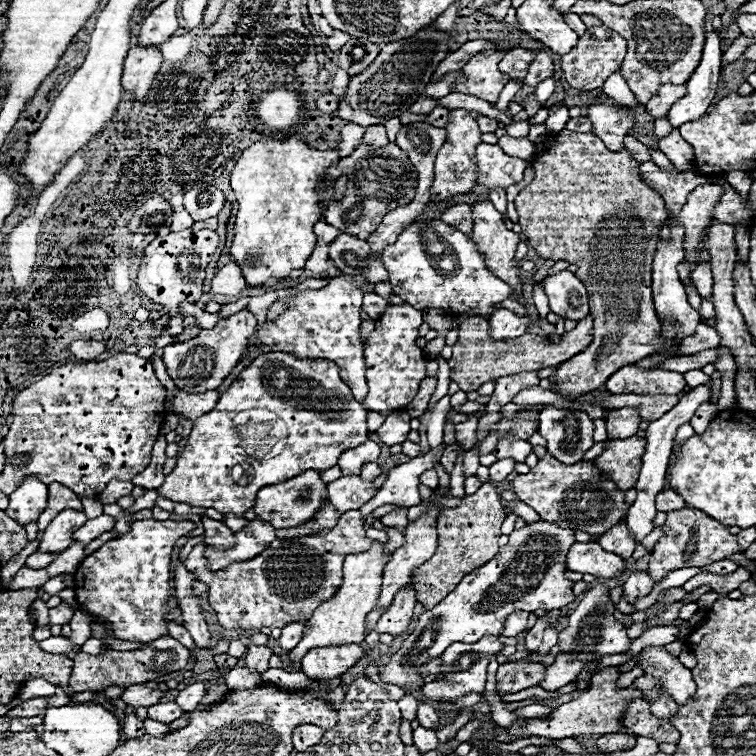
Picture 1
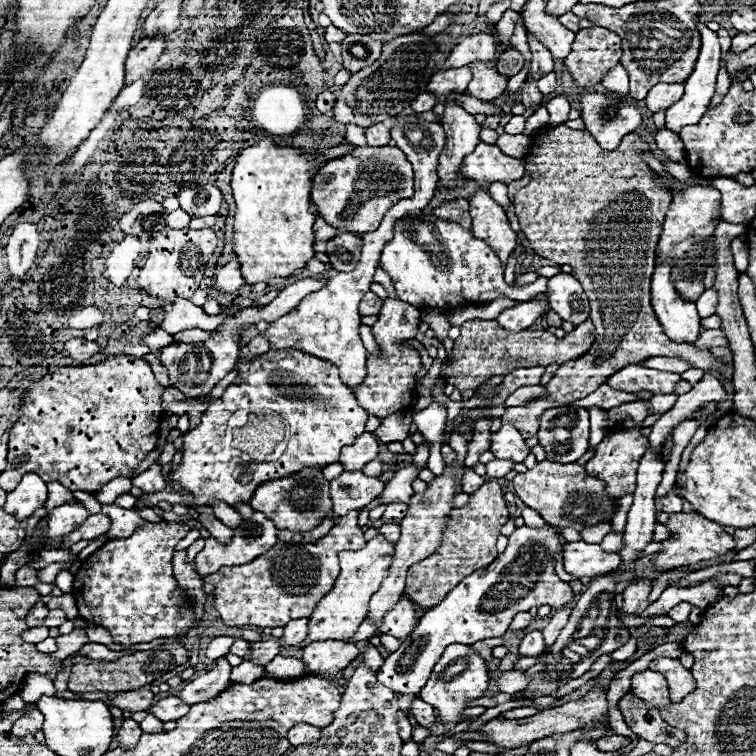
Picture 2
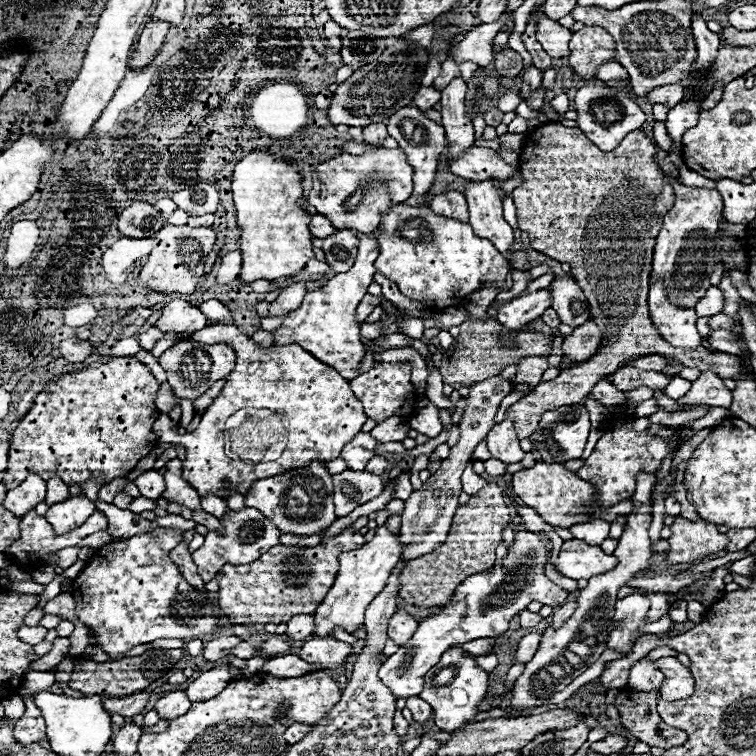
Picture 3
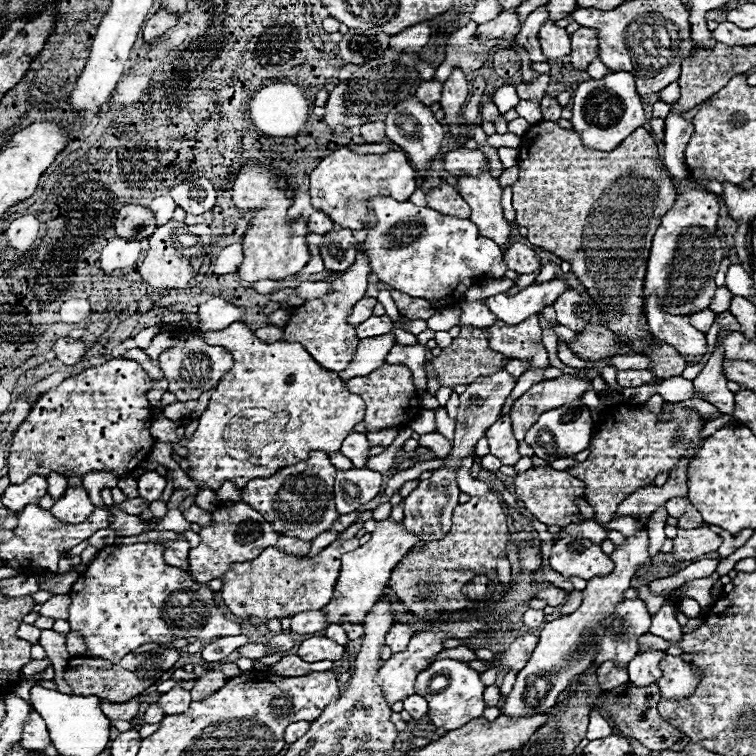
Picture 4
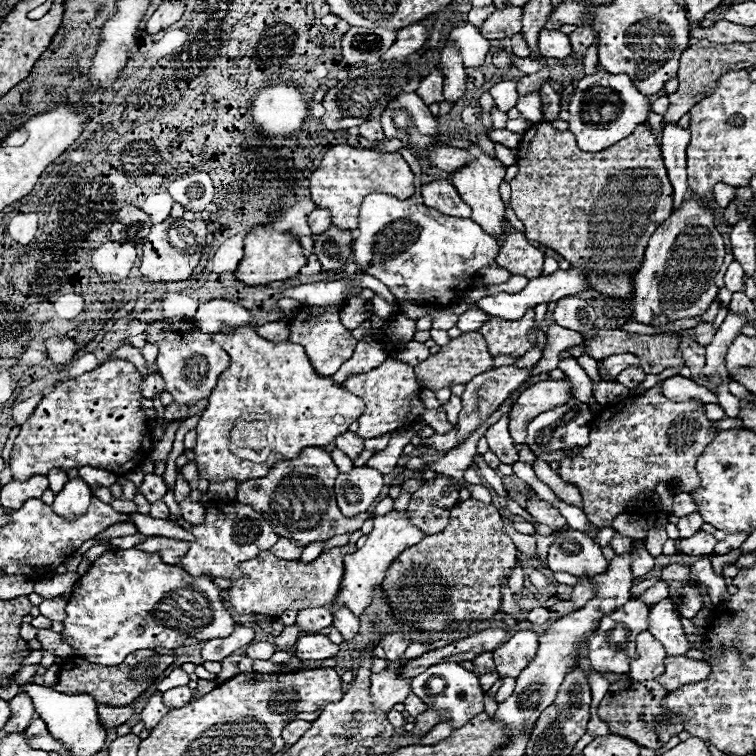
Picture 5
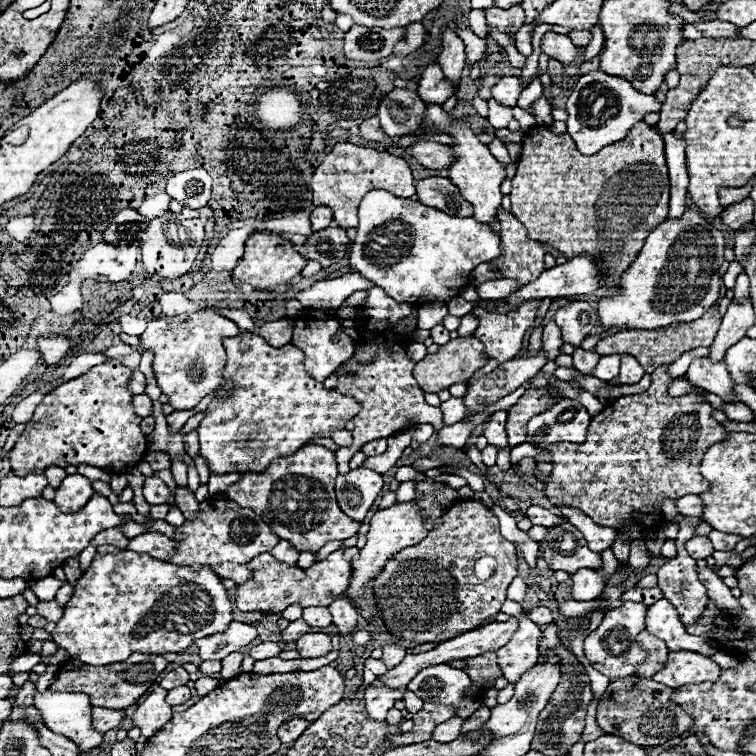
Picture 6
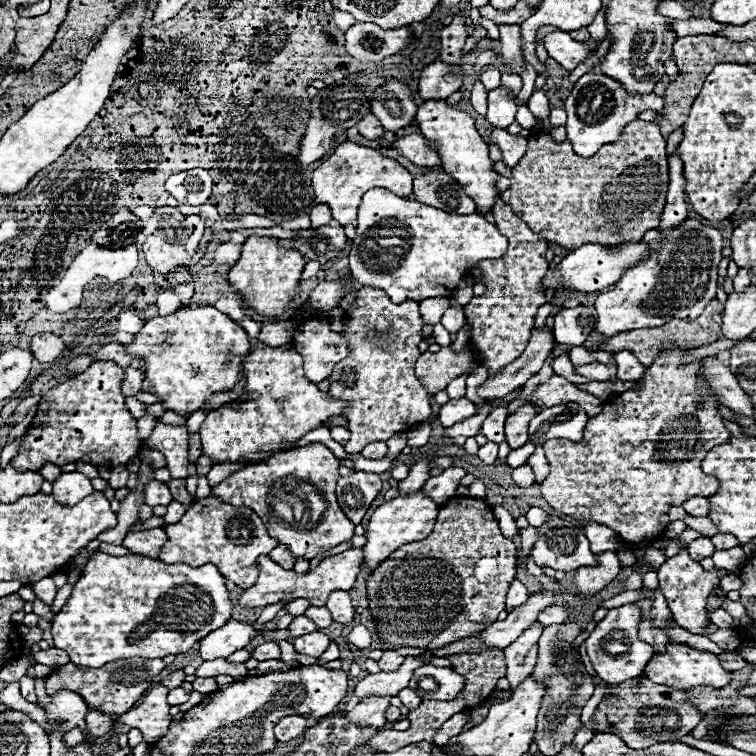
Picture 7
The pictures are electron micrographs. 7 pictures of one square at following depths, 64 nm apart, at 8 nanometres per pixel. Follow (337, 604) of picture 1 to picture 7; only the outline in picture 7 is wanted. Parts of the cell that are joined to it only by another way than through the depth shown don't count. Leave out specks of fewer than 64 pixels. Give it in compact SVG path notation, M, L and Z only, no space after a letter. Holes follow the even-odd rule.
M422 490L414 492L414 494L408 494L408 496L394 496L392 500L388 502L382 502L372 518L370 518L370 524L368 524L368 532L366 532L366 546L364 546L364 566L366 570L374 570L382 560L386 560L386 556L390 556L390 552L394 552L396 548L400 548L402 544L408 544L408 542L414 542L414 540L422 540L426 538L436 520L438 520L438 510L440 506L430 498L426 496Z

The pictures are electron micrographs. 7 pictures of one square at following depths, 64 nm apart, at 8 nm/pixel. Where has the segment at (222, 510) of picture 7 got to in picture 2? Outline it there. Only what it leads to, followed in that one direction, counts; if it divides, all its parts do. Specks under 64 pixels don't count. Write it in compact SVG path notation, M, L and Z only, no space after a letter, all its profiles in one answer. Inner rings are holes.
M254 510L250 514L250 518L242 518L238 526L232 528L232 540L228 544L220 544L214 536L208 536L206 538L206 546L202 552L196 554L196 570L198 574L204 578L204 576L210 576L214 572L218 572L222 566L238 566L238 564L248 564L252 562L254 558L262 556L262 552L268 552L276 542L278 534L278 528L274 526L272 520L268 520L262 512Z

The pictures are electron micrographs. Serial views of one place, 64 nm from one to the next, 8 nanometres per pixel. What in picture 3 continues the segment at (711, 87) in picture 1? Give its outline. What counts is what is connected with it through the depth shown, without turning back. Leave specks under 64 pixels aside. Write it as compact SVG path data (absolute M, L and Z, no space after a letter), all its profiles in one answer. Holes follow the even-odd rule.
M700 12L692 16L692 32L694 32L696 46L698 46L698 58L694 62L694 68L706 68L706 64L710 64L710 60L714 60L718 52L720 38L716 32L706 28L706 22ZM702 94L700 100L680 102L668 112L666 128L668 128L668 136L672 140L672 150L668 152L668 158L674 164L674 168L680 168L684 164L684 160L682 160L682 136L688 128L694 128L696 120L698 120L698 112L700 112L698 106L704 100L704 96L706 94Z

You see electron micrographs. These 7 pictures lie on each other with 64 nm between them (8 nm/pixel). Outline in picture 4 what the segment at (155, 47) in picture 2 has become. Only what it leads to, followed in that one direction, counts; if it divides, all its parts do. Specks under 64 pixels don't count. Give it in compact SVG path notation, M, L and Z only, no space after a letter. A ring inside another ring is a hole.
M158 10L144 26L144 40L146 42L156 42L158 36L162 36L168 28L178 24L178 14L172 14L168 10Z

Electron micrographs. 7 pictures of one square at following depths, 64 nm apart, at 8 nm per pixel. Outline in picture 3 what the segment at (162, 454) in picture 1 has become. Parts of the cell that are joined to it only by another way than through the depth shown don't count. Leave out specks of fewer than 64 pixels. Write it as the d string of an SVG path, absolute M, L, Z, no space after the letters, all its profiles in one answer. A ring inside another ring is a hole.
M148 470L148 472L140 474L134 482L140 488L140 494L144 498L150 498L150 500L158 500L166 488L164 476L158 470Z

